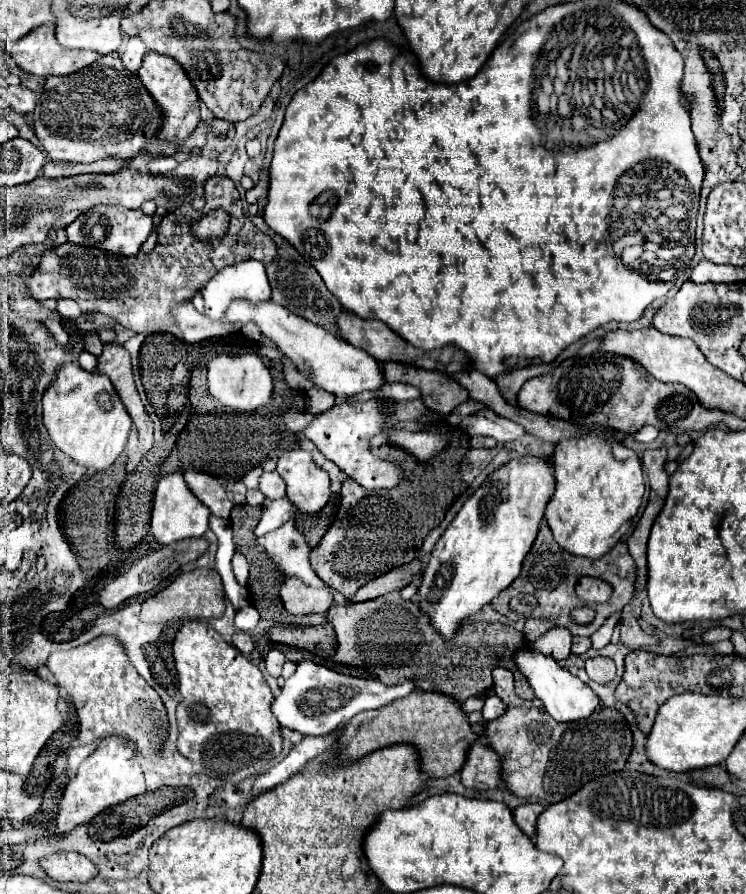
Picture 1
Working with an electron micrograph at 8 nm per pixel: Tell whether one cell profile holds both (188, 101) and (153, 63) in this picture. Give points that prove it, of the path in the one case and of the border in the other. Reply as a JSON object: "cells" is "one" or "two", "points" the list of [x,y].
{"cells":"one","points":[[170,84]]}

